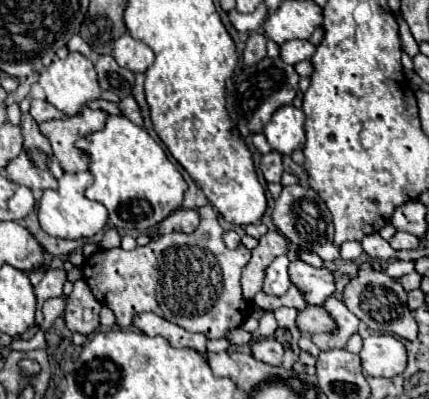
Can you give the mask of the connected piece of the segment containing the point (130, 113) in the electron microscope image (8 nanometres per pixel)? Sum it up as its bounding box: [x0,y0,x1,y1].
[117,96,143,126]

